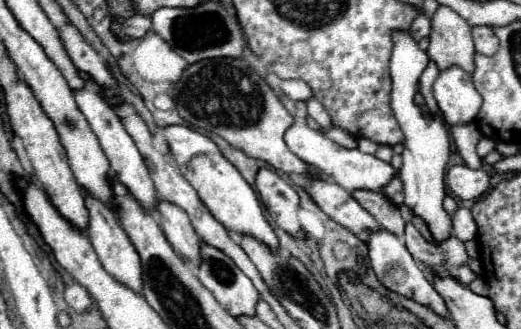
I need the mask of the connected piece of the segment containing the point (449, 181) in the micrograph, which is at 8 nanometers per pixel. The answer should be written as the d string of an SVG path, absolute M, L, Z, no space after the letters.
M454 165L446 173L446 185L458 199L478 199L490 187L486 171L470 169L466 165Z

